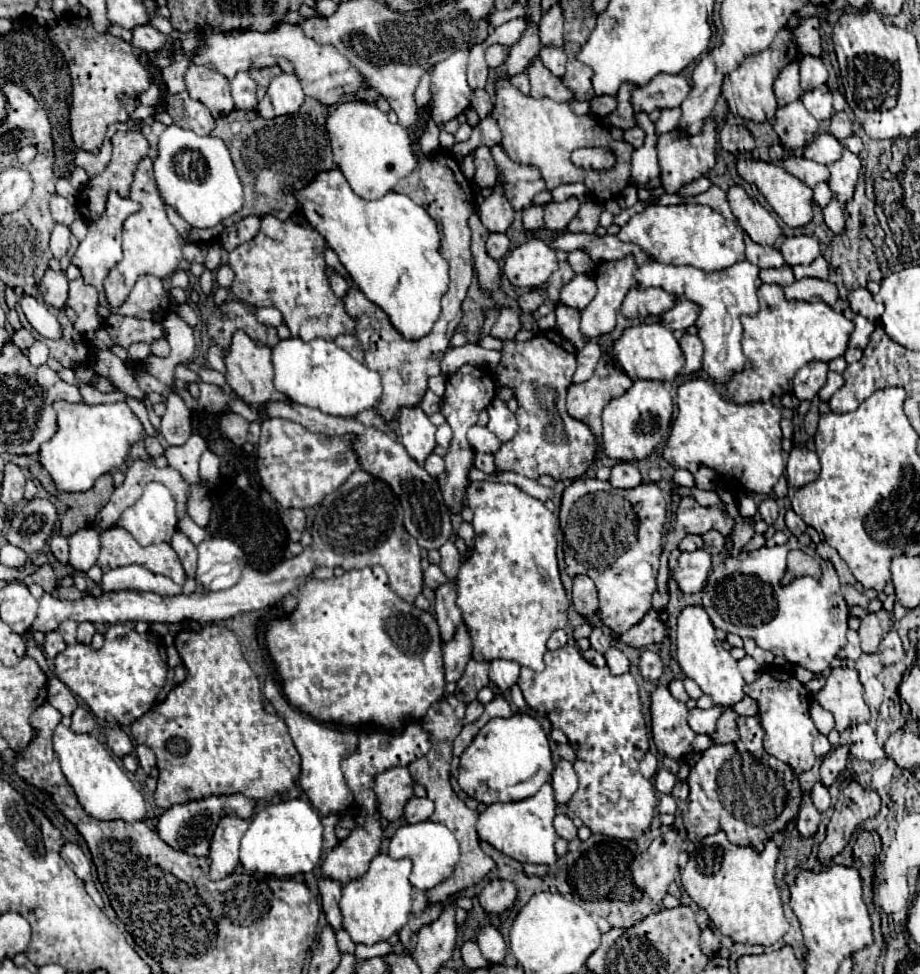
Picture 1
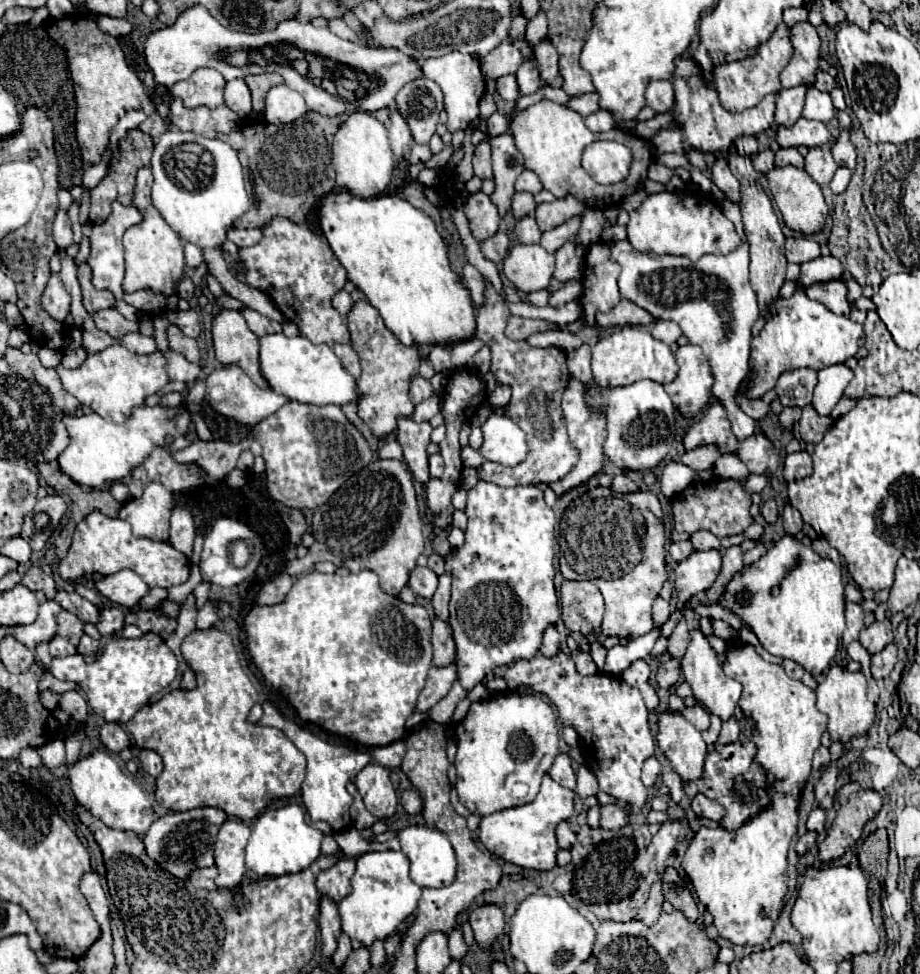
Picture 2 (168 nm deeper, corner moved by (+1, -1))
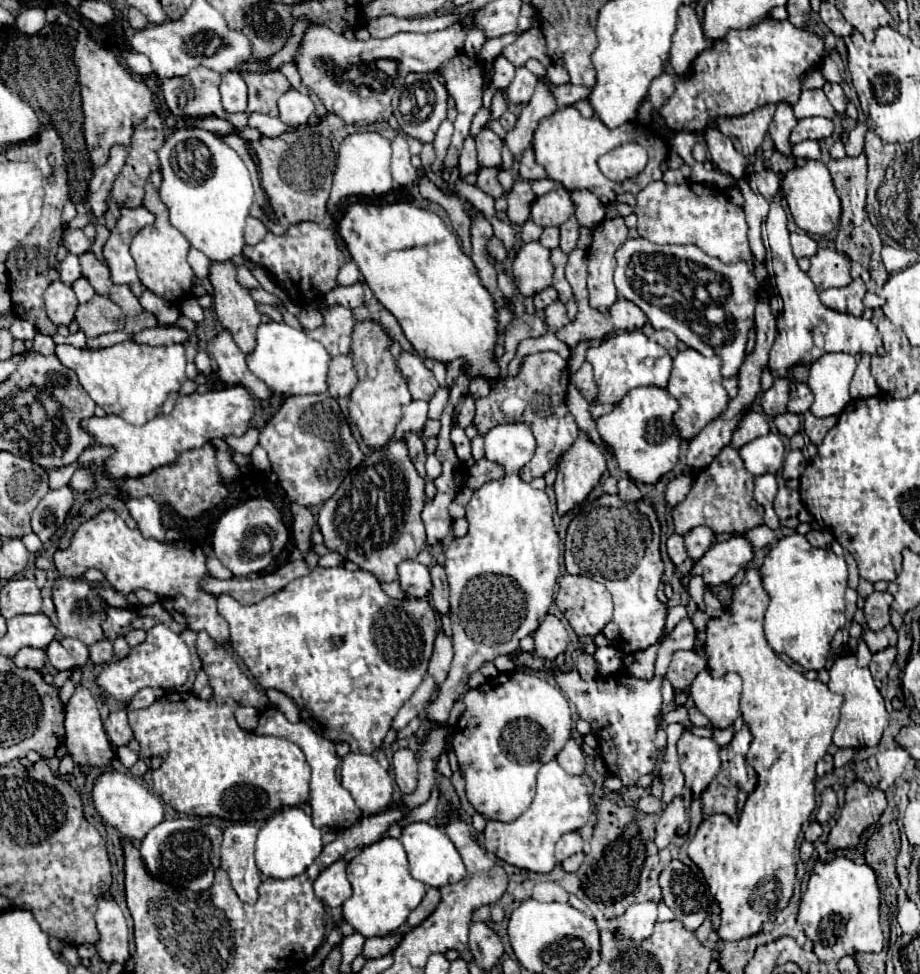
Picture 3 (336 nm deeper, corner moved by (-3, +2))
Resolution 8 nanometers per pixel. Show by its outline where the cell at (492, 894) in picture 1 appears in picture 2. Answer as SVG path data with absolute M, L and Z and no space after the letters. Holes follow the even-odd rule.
M480 904L470 912L474 938L480 946L490 946L504 930L504 910L498 904Z

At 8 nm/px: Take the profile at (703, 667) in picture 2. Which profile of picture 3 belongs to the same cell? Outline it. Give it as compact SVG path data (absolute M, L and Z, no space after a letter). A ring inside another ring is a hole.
M708 669L700 671L690 687L690 695L698 711L708 717L714 729L726 729L740 717L740 691L740 675L728 673L720 679L714 679Z

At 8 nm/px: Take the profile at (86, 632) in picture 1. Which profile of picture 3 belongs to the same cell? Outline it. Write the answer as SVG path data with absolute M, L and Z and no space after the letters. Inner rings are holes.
M102 639L102 641L94 643L94 645L90 645L90 661L92 661L94 665L104 665L104 663L112 661L112 657L114 657L112 641Z

